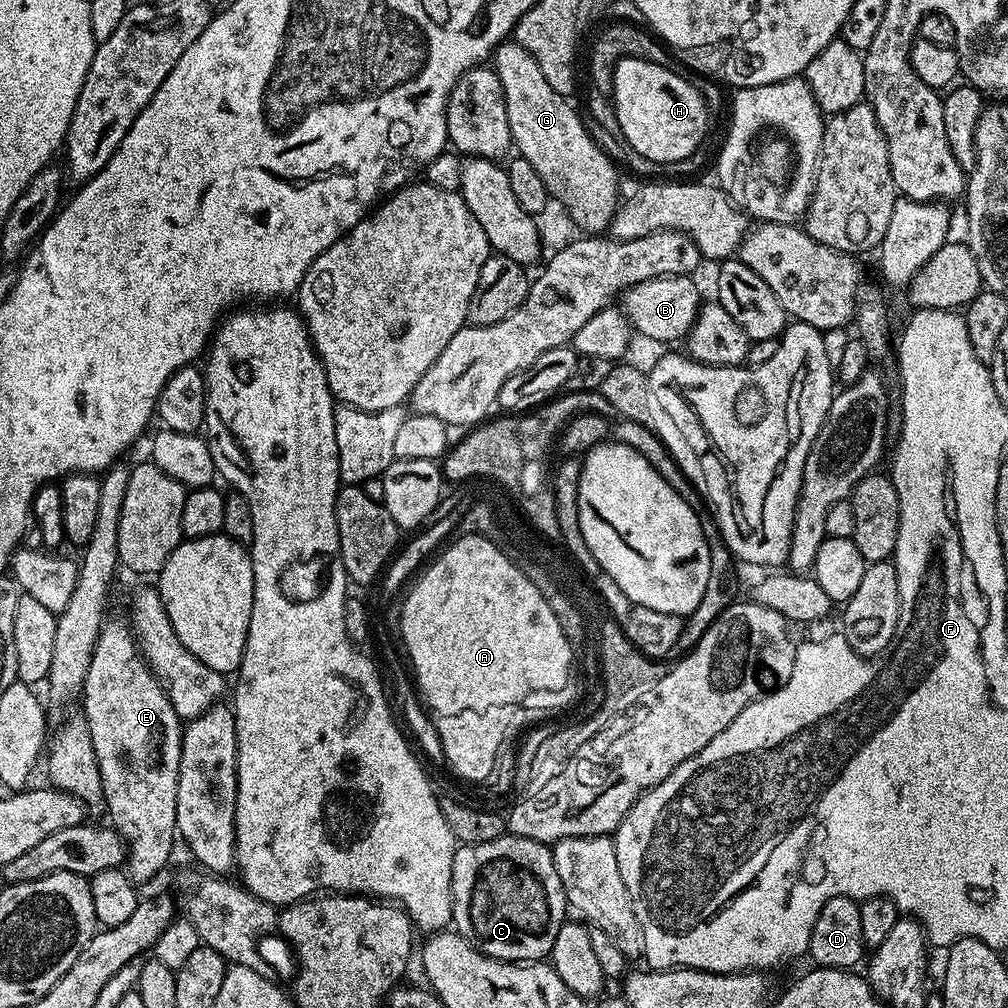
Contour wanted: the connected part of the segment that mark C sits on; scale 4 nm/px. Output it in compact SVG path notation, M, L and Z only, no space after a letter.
M505 834L494 842L457 847L452 867L452 924L455 931L469 940L479 952L496 960L543 961L551 953L558 930L566 923L564 911L569 911L569 908L549 845L525 836Z

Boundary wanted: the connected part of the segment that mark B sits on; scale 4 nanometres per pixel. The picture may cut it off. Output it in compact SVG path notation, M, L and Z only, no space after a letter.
M663 276L629 288L622 296L622 311L629 325L648 340L683 341L702 307L700 288L694 281L692 276Z

